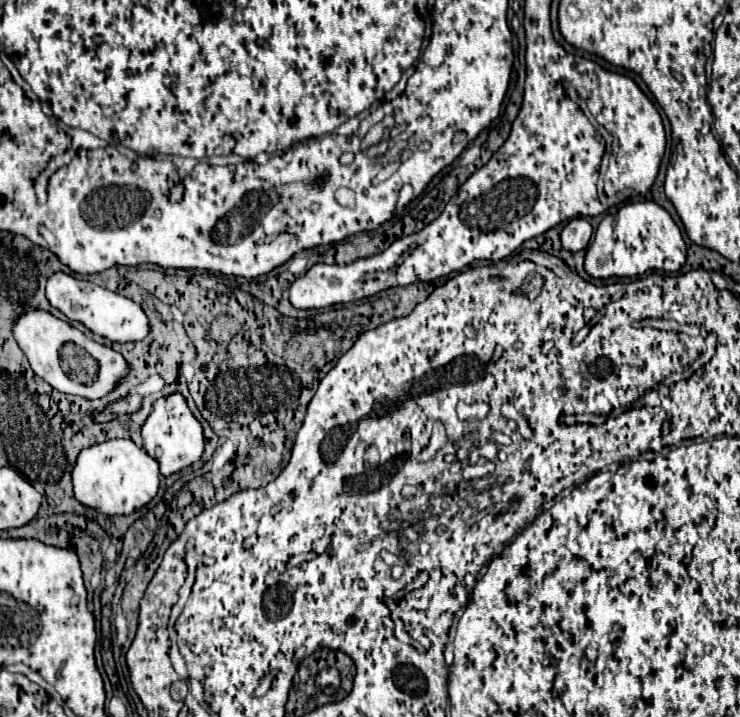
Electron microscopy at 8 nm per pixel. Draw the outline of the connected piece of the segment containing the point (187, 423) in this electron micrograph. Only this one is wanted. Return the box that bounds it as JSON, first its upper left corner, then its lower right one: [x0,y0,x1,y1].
[141,391,205,475]

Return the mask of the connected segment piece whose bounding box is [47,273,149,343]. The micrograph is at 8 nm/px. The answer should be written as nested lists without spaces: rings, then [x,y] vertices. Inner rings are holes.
[[[55,273],[49,277],[47,299],[55,309],[59,309],[71,321],[79,321],[95,335],[107,337],[111,341],[135,343],[135,341],[143,341],[149,335],[149,319],[143,313],[139,303],[135,303],[133,299],[127,299],[119,293],[113,293],[109,289],[103,289],[95,283],[75,279],[67,273]]]

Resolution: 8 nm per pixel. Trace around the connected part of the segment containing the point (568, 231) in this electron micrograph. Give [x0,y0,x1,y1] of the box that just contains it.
[561,219,593,251]

